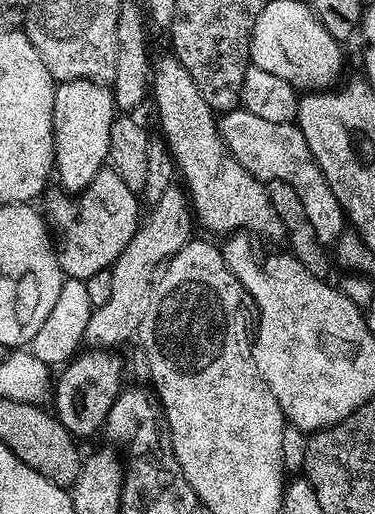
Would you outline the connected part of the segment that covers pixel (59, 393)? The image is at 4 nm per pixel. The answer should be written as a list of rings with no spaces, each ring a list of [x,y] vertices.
[[[86,349],[74,355],[60,372],[62,376],[59,379],[57,376],[56,386],[52,391],[55,407],[53,410],[57,419],[75,440],[82,441],[97,431],[99,434],[119,391],[124,386],[121,357],[110,349]]]

